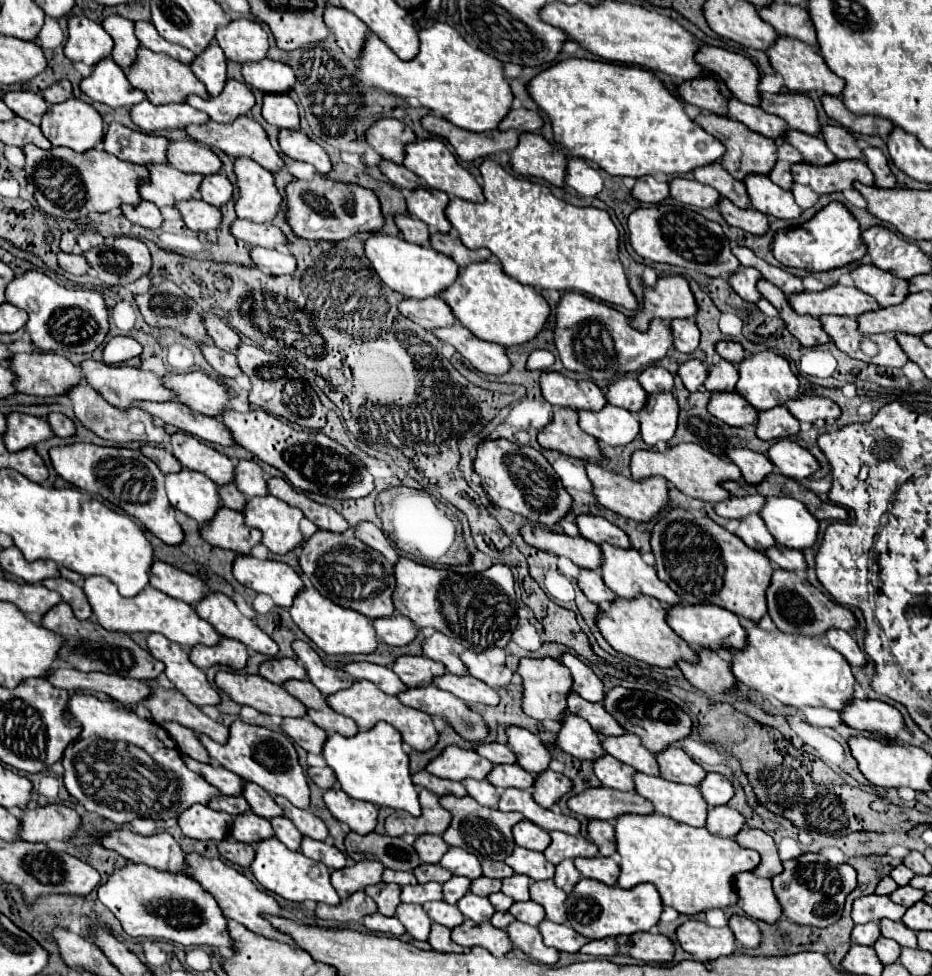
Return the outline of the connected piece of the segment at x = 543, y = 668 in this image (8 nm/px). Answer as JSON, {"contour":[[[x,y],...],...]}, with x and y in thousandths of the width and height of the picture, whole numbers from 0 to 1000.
{"contour":[[[559,674],[555,682],[555,691],[559,693],[561,703],[561,730],[565,730],[574,738],[600,738],[608,727],[608,711],[613,709],[613,691],[611,686],[595,674]]]}

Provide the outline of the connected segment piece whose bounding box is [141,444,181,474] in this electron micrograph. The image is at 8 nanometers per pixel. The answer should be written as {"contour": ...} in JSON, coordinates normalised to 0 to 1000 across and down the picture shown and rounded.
{"contour":[[[153,455],[153,457],[151,457],[151,463],[153,463],[158,469],[162,469],[162,471],[171,477],[171,482],[173,482],[175,486],[179,486],[179,484],[192,484],[192,482],[194,482],[194,475],[186,469],[186,465],[179,463],[179,461],[173,459],[173,457]]]}

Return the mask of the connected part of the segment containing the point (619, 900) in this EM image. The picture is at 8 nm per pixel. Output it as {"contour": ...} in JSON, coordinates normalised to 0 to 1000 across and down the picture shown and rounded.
{"contour":[[[623,900],[615,912],[608,916],[608,947],[626,957],[632,963],[664,959],[664,957],[679,957],[686,953],[696,953],[707,945],[711,924],[707,914],[698,906],[688,906],[677,912],[668,912],[664,908],[651,908],[643,902]]]}

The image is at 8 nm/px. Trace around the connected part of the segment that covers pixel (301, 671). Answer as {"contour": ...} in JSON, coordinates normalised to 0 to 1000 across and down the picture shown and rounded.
{"contour":[[[289,674],[278,682],[278,691],[295,701],[304,701],[308,695],[329,695],[327,684],[319,682],[314,674]]]}

